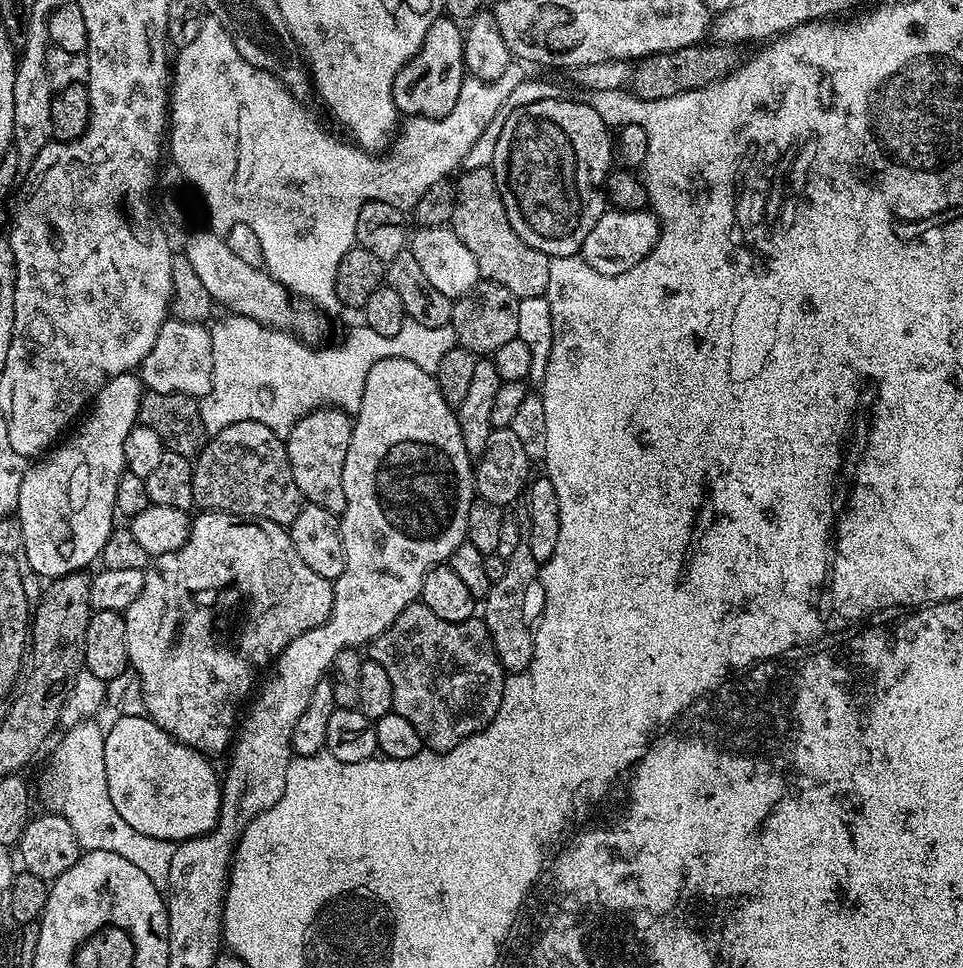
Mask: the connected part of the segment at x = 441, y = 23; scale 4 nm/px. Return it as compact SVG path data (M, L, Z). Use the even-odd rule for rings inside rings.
M451 18L435 20L430 30L426 30L426 38L414 58L407 60L394 78L397 113L408 118L442 118L454 110L454 102L458 102L458 94L465 79L464 32L461 25Z

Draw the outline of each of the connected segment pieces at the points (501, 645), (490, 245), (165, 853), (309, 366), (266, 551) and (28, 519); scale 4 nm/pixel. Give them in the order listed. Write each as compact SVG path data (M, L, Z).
M521 542L518 550L508 557L506 578L493 584L482 600L483 622L490 630L500 664L508 674L524 672L526 666L530 666L530 658L534 654L534 629L544 613L544 587L540 581L540 569L541 565L536 563L534 554L530 554L530 546Z
M491 167L464 170L459 176L460 180L455 181L456 205L450 213L450 227L466 242L466 250L474 254L481 277L506 286L518 298L545 295L550 286L550 258L542 250L534 250L534 246L522 242L514 226L510 226Z
M94 718L80 720L66 728L67 732L57 746L48 769L40 778L42 794L54 807L51 809L70 822L83 851L106 850L107 853L121 854L122 858L146 874L156 889L163 891L168 887L170 860L173 858L175 843L140 834L115 809L107 785L105 729L97 722Z
M236 313L225 317L209 327L214 378L210 390L199 401L204 428L210 434L220 432L234 422L254 421L269 427L277 437L284 440L297 422L316 408L334 407L355 414L361 408L370 367L384 357L404 358L404 348L396 348L396 344L392 344L392 352L388 352L388 348L384 348L384 344L388 344L388 336L375 333L365 324L358 324L337 345L316 348L320 346L303 341L285 329L266 327Z
M201 511L199 515L200 517L197 515L193 519L188 540L182 547L170 554L157 556L149 563L144 573L142 594L138 594L134 602L130 602L130 606L124 609L122 615L126 622L128 662L141 680L148 719L153 720L162 730L166 730L166 734L173 736L178 743L190 746L196 752L227 753L238 728L240 703L244 699L247 701L250 693L257 687L261 679L260 671L264 667L267 669L276 657L282 654L284 647L294 638L298 638L298 634L306 634L327 622L334 606L334 584L333 581L322 578L322 574L314 574L314 570L310 570L310 566L306 566L306 562L298 558L298 550L294 550L294 542L289 538L288 528L285 525L259 518L232 516L228 512Z
M123 372L110 378L110 382L106 382L106 386L102 386L102 390L94 398L90 411L83 417L84 425L76 433L73 431L59 446L53 447L43 458L37 459L22 478L16 512L22 526L24 559L33 573L48 576L49 581L54 581L60 576L87 569L87 564L91 560L95 561L106 546L109 534L114 531L112 519L117 519L118 516L116 495L118 482L126 471L126 434L130 434L130 430L139 421L140 403L145 391L139 375L132 372Z

